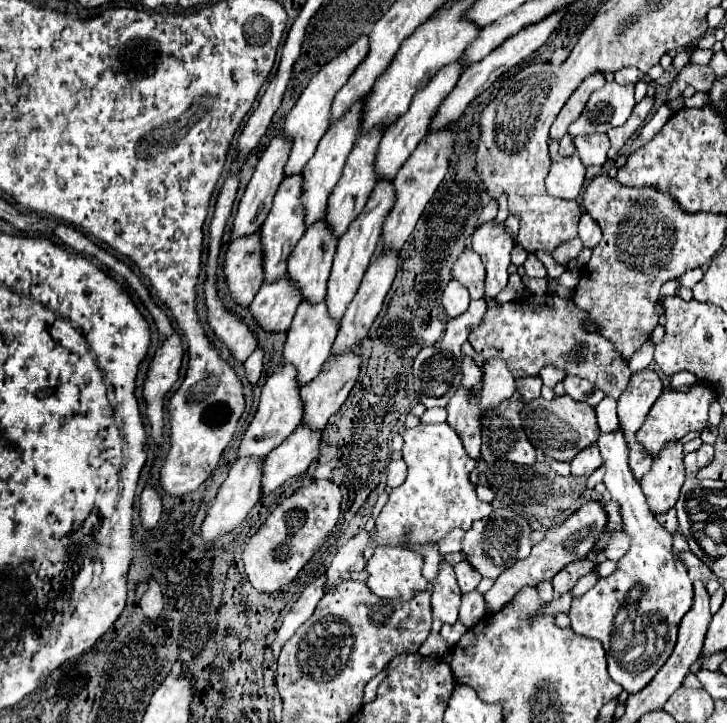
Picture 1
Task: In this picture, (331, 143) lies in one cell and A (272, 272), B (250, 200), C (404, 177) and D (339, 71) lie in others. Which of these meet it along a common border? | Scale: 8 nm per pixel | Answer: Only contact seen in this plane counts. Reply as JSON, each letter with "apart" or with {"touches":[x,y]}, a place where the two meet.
{"A":{"touches":[300,203]},"B":"apart","C":"apart","D":{"touches":[315,150]}}

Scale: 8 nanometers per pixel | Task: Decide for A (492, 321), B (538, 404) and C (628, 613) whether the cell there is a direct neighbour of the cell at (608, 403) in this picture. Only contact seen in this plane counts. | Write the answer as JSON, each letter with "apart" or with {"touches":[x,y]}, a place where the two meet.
{"A":{"touches":[611,396]},"B":{"touches":[596,421]},"C":{"touches":[611,431]}}

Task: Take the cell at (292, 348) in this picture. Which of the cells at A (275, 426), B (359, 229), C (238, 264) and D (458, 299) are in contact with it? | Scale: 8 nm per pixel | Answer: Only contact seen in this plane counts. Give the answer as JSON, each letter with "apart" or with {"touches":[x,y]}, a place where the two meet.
{"A":{"touches":[295,372]},"B":{"touches":[329,313]},"C":"apart","D":"apart"}

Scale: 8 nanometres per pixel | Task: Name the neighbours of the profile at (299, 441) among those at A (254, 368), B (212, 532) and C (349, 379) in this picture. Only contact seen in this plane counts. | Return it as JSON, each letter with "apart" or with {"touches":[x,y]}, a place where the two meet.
{"A":"apart","B":{"touches":[260,478]},"C":{"touches":[311,427]}}

